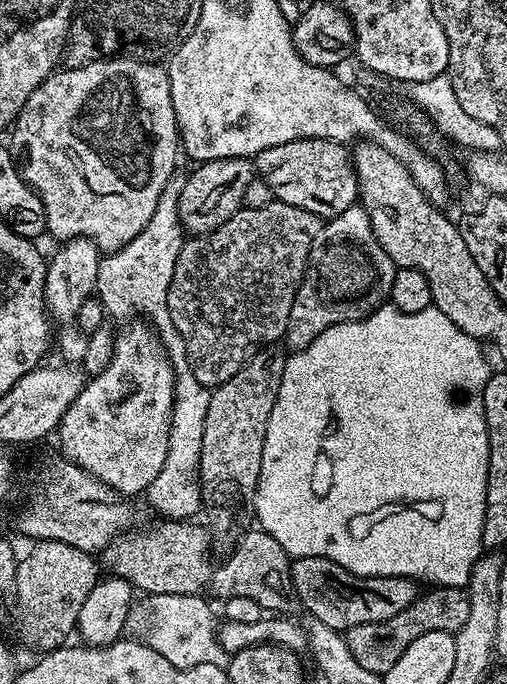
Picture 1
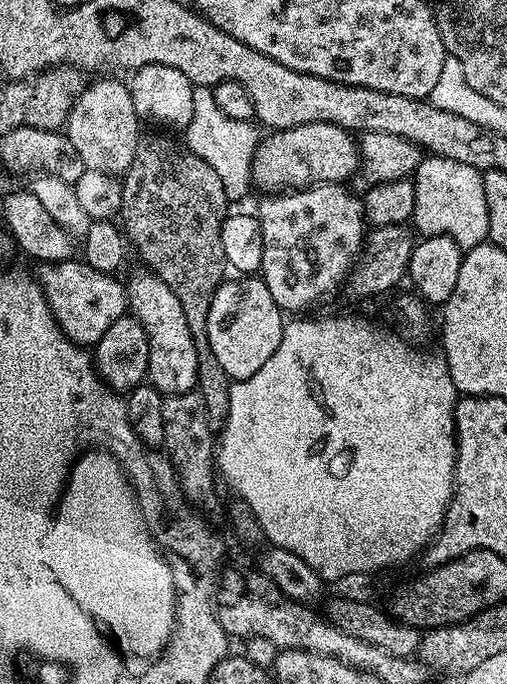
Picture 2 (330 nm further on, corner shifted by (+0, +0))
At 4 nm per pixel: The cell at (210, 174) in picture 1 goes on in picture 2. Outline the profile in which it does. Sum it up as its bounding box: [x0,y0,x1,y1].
[252,122,360,194]

